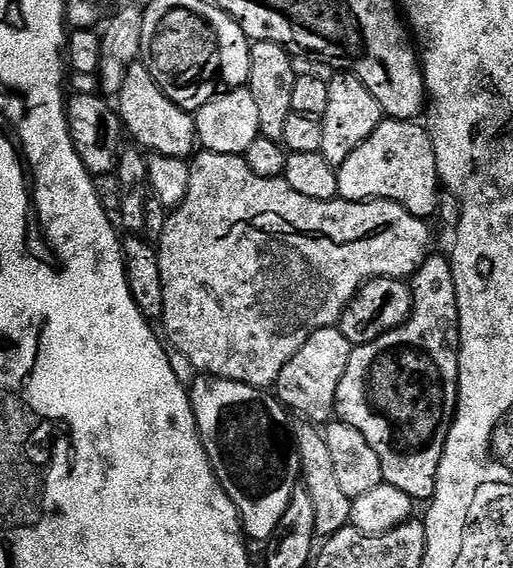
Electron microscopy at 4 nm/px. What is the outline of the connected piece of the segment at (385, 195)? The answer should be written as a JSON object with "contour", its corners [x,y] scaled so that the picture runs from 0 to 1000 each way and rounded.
{"contour":[[[749,211],[741,217],[733,232],[725,232],[725,239],[717,239],[717,246],[710,246],[710,254],[702,254],[702,261],[694,261],[694,268],[686,268],[686,275],[678,275],[678,282],[671,282],[671,289],[657,294],[659,347],[669,349],[673,356],[717,356],[723,352],[770,356],[795,373],[803,373],[803,380],[825,387],[838,387],[838,382],[844,386],[854,375],[858,340],[854,290],[836,227],[828,220],[815,220],[813,213]]]}

